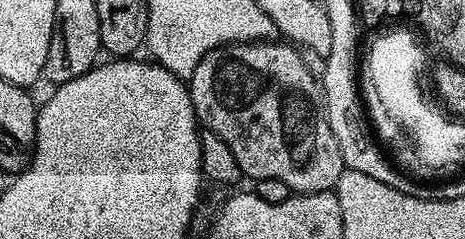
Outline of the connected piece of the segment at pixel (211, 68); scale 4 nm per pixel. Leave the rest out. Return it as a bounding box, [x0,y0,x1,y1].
[188,43,344,194]

